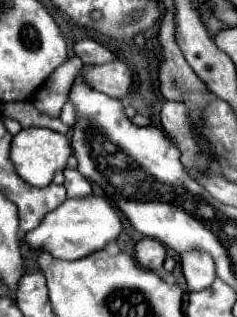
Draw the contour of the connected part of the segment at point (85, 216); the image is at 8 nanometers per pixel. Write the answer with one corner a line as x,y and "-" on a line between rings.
90,195
84,199
66,199
58,209
50,211
42,219
42,223
24,235
24,243
38,255
38,251
46,251
56,259
76,261
94,251
106,247
106,243
114,241
122,231
122,221
118,209
106,199
98,195

